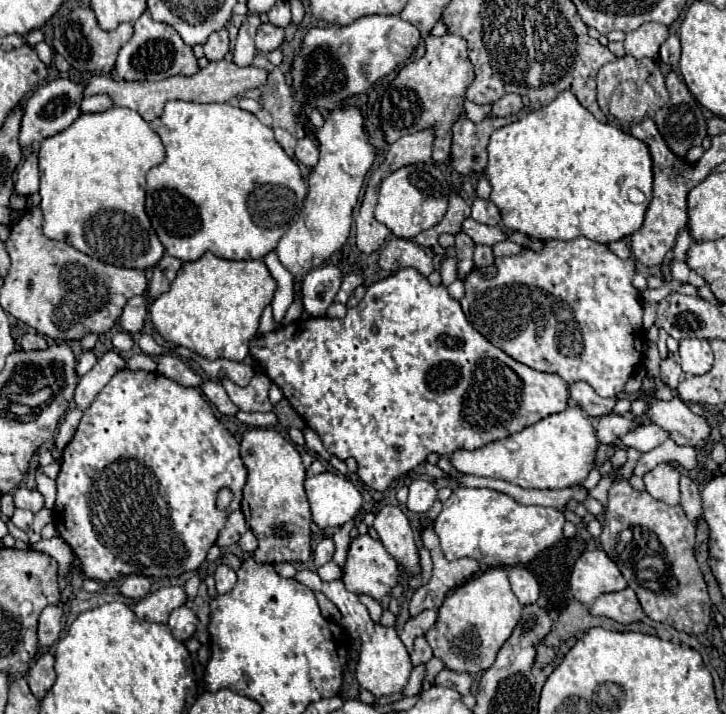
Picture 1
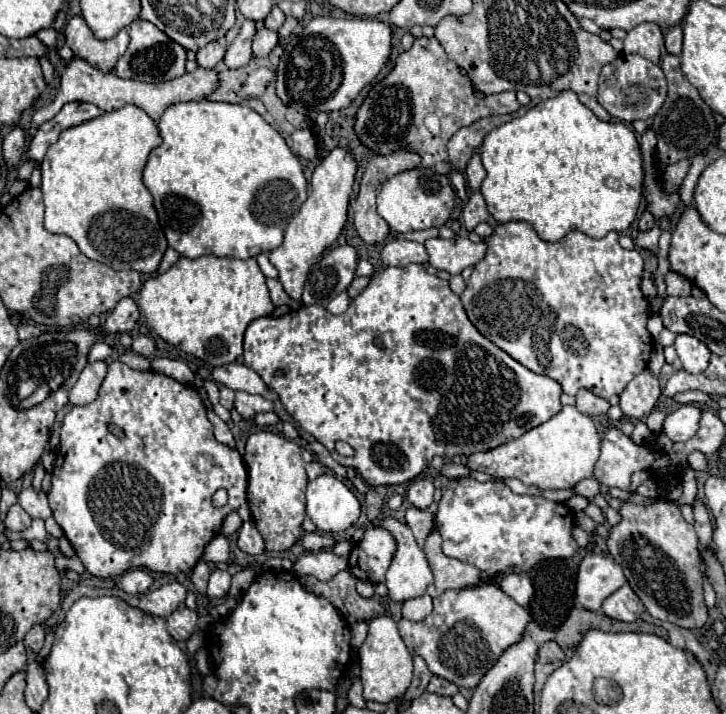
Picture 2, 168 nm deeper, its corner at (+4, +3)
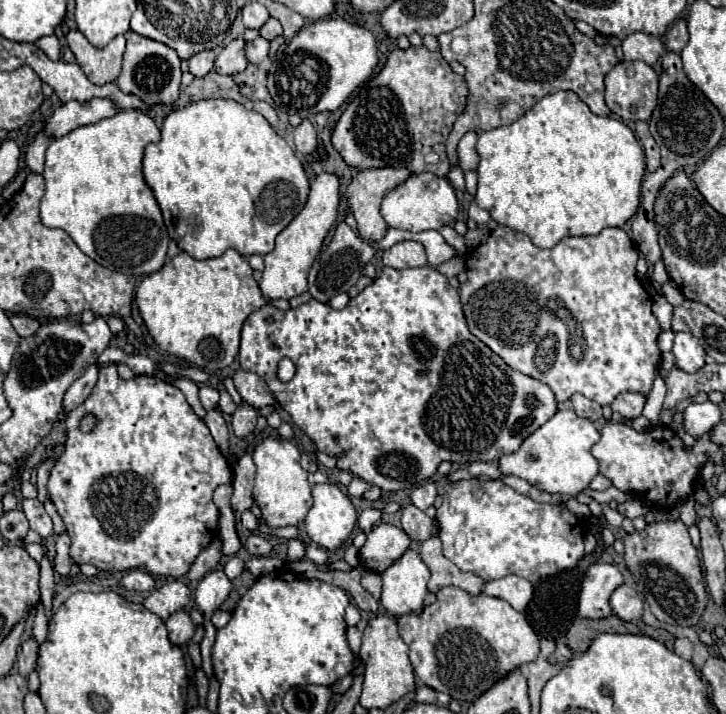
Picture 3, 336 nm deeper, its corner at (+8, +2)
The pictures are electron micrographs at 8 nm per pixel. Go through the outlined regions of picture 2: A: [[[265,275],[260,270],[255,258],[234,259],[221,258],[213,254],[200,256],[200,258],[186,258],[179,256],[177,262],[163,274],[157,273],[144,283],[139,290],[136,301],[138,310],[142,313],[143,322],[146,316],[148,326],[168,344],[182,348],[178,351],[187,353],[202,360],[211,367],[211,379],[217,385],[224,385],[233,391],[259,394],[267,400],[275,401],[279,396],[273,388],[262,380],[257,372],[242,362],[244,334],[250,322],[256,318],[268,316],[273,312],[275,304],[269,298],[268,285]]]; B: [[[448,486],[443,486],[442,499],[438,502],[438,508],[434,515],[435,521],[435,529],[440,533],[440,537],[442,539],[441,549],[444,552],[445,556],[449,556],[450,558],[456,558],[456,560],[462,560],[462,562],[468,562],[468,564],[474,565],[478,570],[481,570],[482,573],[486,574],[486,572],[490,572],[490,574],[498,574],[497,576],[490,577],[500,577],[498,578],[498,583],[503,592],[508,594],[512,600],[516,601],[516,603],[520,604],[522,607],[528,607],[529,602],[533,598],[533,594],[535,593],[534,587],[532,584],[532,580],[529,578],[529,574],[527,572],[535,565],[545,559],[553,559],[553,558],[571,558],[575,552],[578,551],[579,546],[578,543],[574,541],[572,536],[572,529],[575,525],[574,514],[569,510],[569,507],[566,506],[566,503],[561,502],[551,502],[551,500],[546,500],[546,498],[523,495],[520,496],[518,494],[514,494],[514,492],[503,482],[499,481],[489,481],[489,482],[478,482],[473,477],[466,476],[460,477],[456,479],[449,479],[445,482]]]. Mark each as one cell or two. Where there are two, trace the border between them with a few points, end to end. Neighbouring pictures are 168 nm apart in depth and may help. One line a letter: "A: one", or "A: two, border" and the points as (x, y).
A: two, border (241, 360), (237, 359), (229, 363), (218, 364), (211, 368)
B: two, border (526, 573), (508, 571), (499, 576)

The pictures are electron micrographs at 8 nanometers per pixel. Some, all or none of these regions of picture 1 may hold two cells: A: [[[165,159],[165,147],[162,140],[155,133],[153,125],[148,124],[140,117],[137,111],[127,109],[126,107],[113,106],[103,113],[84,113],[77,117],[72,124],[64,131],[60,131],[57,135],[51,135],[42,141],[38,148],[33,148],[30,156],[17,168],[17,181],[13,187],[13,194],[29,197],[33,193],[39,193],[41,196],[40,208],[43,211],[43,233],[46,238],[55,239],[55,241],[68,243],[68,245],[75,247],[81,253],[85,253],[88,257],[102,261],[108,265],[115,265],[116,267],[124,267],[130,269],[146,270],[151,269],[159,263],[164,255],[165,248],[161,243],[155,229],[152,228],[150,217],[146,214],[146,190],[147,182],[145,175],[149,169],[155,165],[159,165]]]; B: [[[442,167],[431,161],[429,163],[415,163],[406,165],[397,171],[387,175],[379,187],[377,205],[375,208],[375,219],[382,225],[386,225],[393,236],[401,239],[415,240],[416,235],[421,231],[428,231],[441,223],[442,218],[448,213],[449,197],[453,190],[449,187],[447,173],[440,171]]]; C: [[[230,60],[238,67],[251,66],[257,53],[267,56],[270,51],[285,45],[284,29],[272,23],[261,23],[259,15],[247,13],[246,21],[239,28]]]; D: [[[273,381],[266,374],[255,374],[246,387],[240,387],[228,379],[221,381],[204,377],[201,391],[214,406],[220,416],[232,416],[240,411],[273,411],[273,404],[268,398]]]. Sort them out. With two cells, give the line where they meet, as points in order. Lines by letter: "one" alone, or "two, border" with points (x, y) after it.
A: two, border (38, 148), (38, 170), (39, 192)
B: one
C: two, border (261, 24), (257, 27), (254, 37), (254, 46), (257, 52)
D: two, border (220, 381), (227, 396), (238, 410)

